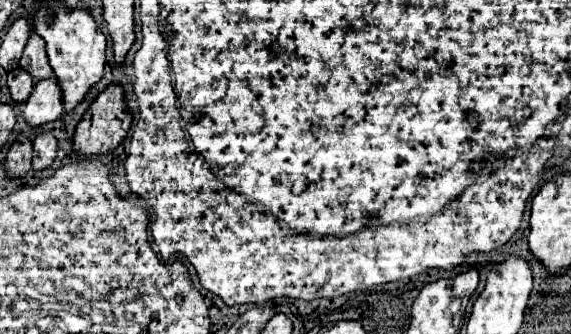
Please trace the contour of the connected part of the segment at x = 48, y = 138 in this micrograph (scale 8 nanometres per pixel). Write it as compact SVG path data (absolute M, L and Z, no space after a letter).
M51 132L37 134L33 142L33 170L47 168L57 154L57 138Z

